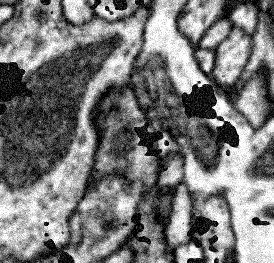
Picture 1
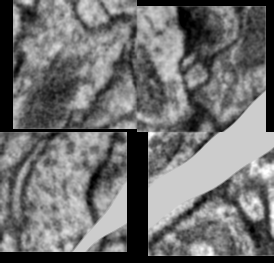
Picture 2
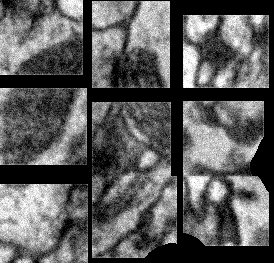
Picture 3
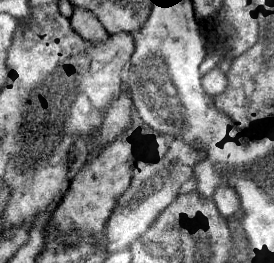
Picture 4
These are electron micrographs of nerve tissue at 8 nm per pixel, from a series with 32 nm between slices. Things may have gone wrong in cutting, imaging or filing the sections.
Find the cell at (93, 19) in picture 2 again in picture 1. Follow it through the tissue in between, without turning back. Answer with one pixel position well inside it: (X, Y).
(76, 9)

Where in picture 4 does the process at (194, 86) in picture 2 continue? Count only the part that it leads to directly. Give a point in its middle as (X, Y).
(216, 81)

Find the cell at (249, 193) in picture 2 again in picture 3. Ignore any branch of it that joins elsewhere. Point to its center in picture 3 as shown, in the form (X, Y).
(217, 194)

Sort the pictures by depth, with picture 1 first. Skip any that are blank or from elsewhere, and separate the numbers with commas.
1, 3, 4, 2

